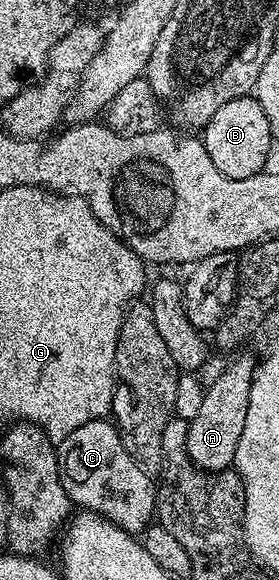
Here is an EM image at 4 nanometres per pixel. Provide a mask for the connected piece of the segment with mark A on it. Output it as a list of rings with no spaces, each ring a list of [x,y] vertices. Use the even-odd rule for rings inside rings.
[[[248,355],[240,356],[235,356],[236,359],[211,383],[196,409],[196,415],[187,424],[186,451],[191,464],[206,473],[222,473],[233,466],[235,451],[247,421],[257,362]]]

